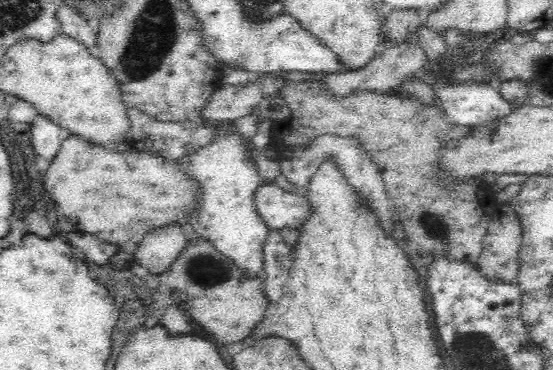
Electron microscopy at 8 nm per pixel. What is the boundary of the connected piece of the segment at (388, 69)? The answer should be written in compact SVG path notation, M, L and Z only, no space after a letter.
M417 28L401 41L388 42L387 48L384 48L378 56L370 60L370 64L366 64L364 68L356 71L345 70L344 72L326 73L323 80L334 95L342 95L342 97L349 95L354 89L393 93L405 76L422 74L427 68L426 62L428 59L426 59L424 49L420 48L420 33L418 33Z

